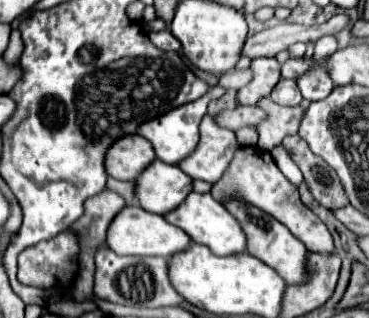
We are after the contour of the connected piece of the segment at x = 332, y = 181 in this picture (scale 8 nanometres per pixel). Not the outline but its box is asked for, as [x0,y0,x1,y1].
[282,135,348,209]

